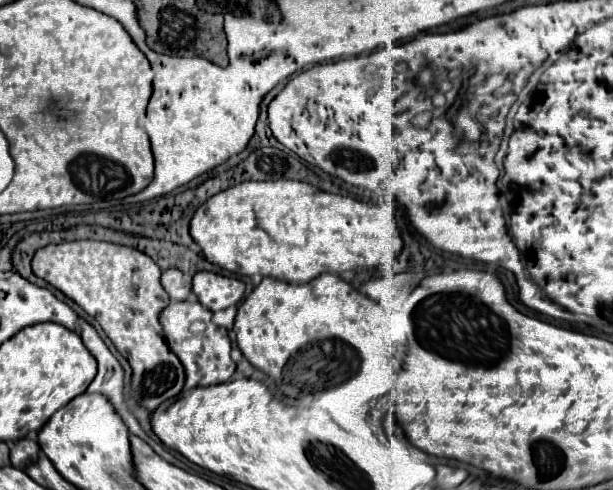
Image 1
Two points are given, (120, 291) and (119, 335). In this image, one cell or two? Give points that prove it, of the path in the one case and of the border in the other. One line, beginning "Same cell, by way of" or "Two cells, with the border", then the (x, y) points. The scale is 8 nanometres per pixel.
Same cell, by way of (104, 322)

